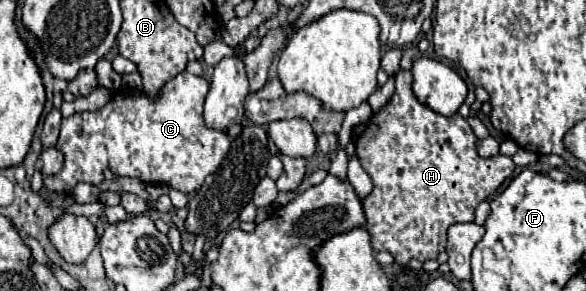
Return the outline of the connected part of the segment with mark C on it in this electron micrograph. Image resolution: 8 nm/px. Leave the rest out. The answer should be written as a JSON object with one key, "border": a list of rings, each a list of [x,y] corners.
{"border":[[[187,71],[179,73],[171,81],[165,83],[157,101],[149,99],[145,93],[127,93],[119,91],[113,99],[99,111],[83,111],[65,117],[61,123],[61,135],[57,141],[57,149],[65,153],[65,165],[57,175],[43,177],[45,189],[55,193],[69,195],[75,183],[101,183],[105,179],[105,169],[109,169],[117,177],[135,177],[143,183],[151,185],[167,185],[179,189],[183,193],[193,193],[199,189],[207,175],[211,175],[227,155],[231,147],[231,137],[223,131],[215,131],[205,127],[203,123],[203,101],[209,91],[209,81],[205,77],[189,75]]]}

